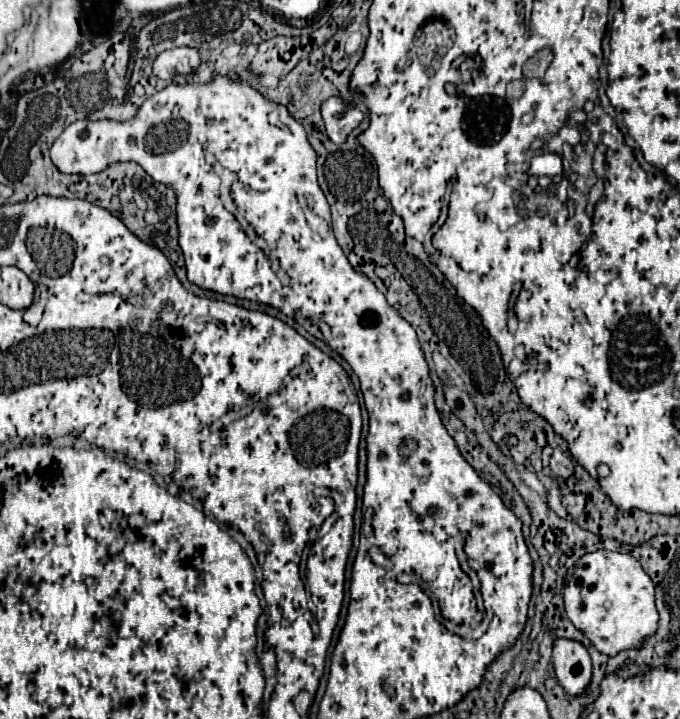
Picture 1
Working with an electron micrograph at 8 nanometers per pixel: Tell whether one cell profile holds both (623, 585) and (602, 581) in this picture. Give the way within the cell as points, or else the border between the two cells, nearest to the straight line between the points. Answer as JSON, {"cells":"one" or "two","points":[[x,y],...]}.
{"cells":"one","points":[[612,584]]}

